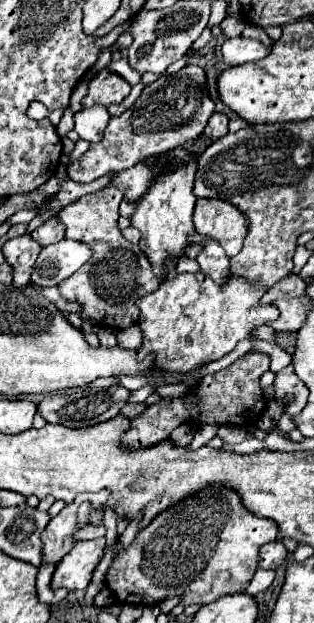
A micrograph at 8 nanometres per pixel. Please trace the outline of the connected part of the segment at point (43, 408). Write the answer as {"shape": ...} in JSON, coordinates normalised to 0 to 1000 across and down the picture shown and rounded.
{"shape":[[[268,621],[229,631],[159,631],[134,644],[115,647],[121,666],[146,673],[146,679],[204,682],[223,689],[248,685],[287,685],[306,679],[331,679],[376,666],[376,660],[401,650],[414,628],[395,621],[344,621],[344,624],[306,624],[306,621]]]}

